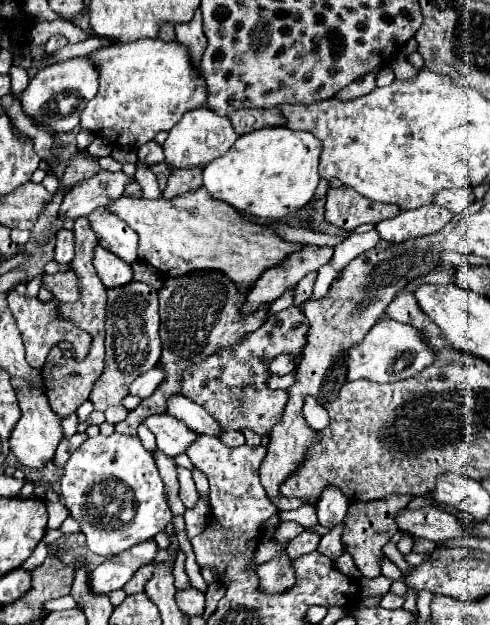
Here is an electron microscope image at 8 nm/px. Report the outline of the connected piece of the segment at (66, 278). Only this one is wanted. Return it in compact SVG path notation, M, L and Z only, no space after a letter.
M73 270L57 272L57 274L45 274L41 284L53 294L53 298L57 298L61 302L73 302L79 296L77 276L73 276Z

